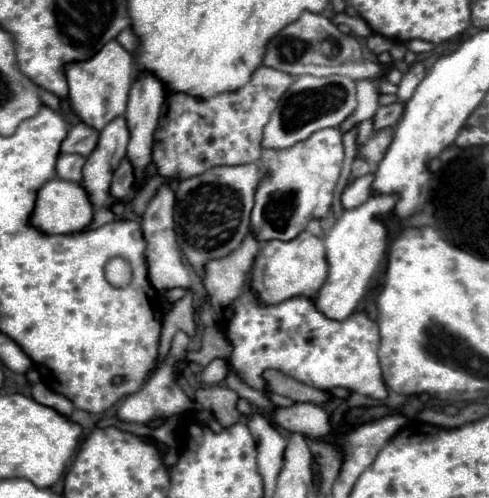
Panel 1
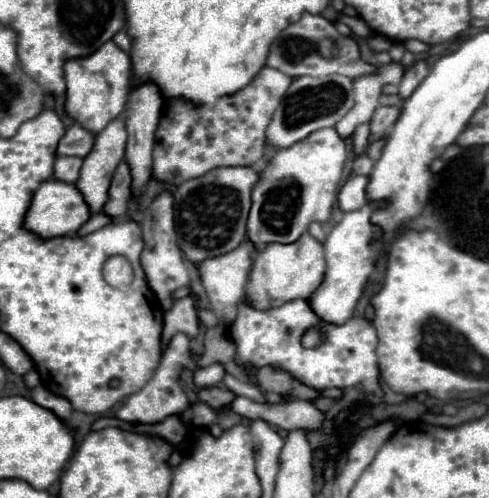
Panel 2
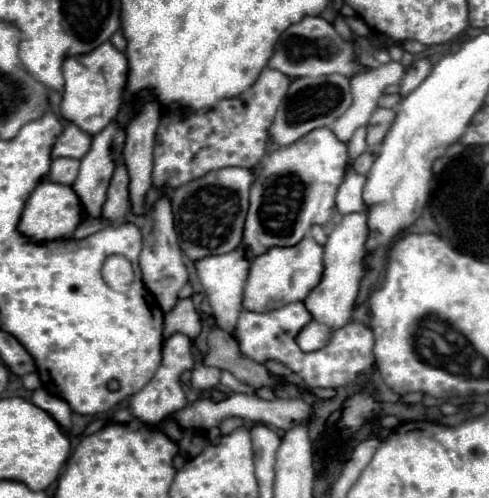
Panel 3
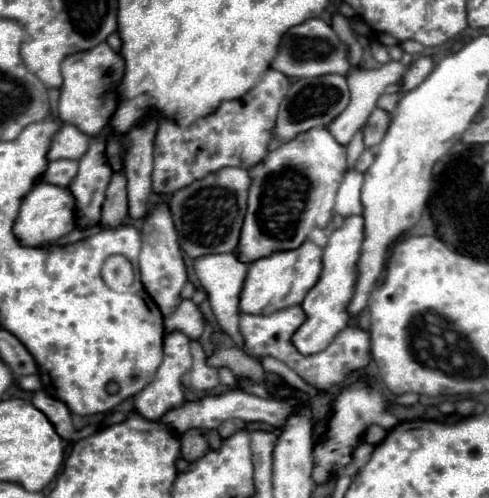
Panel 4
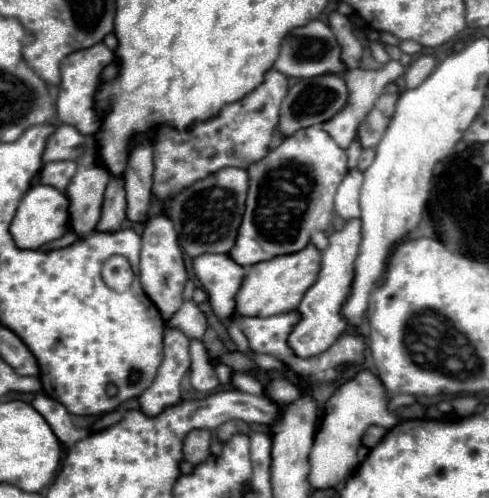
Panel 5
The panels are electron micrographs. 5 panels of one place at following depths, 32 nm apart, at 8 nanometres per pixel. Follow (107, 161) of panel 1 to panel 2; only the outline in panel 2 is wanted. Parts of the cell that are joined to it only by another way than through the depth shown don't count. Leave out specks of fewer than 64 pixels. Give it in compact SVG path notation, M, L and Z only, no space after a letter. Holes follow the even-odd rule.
M116 118L102 132L98 132L92 152L84 158L76 186L84 192L84 200L88 200L92 212L100 212L108 202L112 172L124 158L126 138L128 134L124 120Z

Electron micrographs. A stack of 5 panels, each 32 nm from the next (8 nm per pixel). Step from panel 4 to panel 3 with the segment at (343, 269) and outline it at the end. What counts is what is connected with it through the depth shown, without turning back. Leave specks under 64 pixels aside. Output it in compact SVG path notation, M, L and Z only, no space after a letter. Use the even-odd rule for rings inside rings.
M364 208L362 212L346 214L342 218L342 222L328 236L328 240L324 244L324 276L322 276L322 282L304 300L306 308L314 316L314 320L308 326L304 326L304 330L298 336L298 344L304 352L312 352L316 348L322 348L328 342L332 328L342 328L352 318L352 310L354 310L354 304L358 298L362 278L368 274L368 268L366 268L368 234L370 234L368 210Z

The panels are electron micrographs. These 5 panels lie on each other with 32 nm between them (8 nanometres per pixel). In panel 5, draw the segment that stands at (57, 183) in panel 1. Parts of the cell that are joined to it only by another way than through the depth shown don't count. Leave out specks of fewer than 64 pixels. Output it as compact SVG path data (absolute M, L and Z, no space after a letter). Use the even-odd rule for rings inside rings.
M38 184L34 188L30 188L24 198L20 200L18 212L12 220L10 232L14 242L18 244L18 248L28 248L28 250L36 250L40 246L44 246L46 242L52 242L60 236L64 236L70 230L70 212L68 212L70 200L68 196L54 188L54 186L46 186L46 184Z

